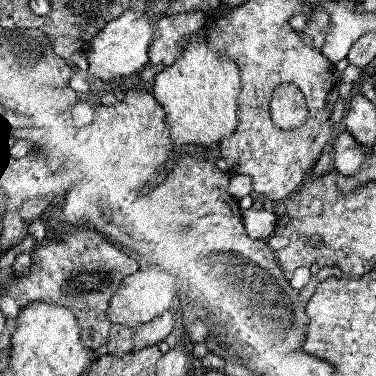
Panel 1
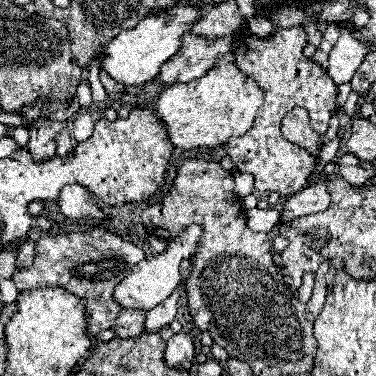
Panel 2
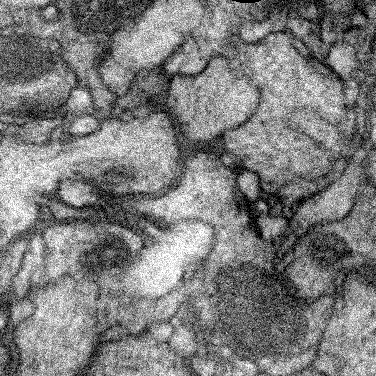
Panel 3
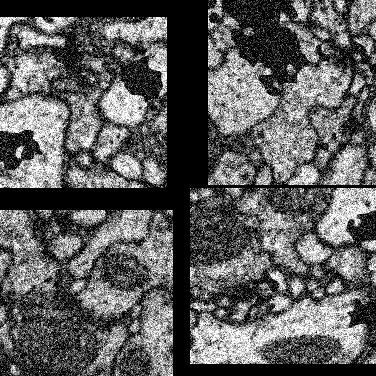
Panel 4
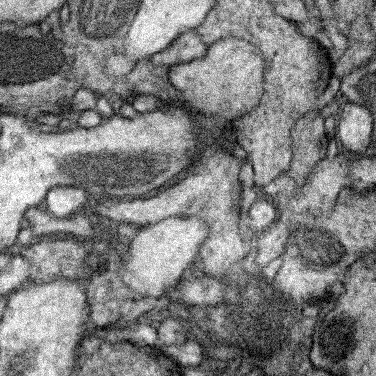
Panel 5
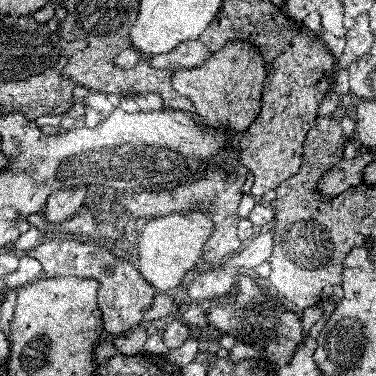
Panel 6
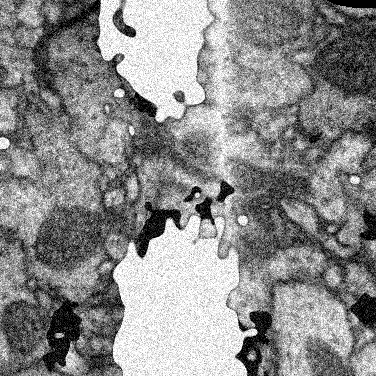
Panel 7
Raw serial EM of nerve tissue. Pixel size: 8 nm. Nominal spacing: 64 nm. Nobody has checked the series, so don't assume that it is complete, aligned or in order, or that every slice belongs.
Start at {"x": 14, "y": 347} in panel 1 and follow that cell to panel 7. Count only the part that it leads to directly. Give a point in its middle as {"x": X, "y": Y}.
{"x": 307, "y": 327}

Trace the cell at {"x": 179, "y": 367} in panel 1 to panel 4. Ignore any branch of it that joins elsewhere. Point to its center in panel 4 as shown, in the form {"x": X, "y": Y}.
{"x": 156, "y": 177}

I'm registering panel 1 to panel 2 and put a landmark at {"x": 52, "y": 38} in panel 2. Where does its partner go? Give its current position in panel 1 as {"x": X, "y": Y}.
{"x": 33, "y": 46}

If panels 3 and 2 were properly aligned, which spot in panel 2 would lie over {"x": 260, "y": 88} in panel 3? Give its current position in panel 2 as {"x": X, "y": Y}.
{"x": 267, "y": 89}

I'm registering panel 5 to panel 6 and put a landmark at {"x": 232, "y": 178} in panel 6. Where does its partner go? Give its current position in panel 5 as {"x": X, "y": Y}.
{"x": 234, "y": 162}

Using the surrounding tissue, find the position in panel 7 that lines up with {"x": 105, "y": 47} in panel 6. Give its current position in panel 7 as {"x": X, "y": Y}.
{"x": 267, "y": 61}

